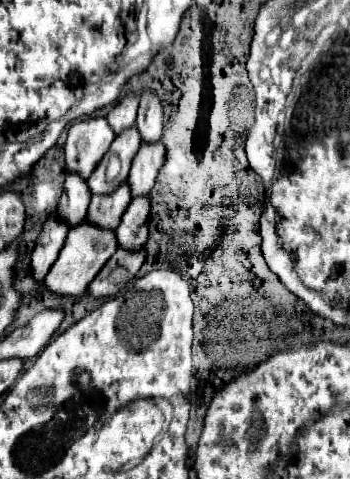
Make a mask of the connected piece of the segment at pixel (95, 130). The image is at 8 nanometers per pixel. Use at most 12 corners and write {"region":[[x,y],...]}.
{"region":[[105,118],[69,128],[65,168],[83,180],[115,134]]}

